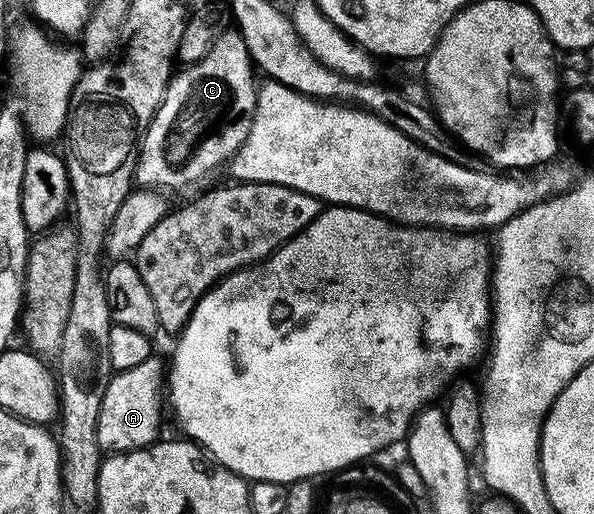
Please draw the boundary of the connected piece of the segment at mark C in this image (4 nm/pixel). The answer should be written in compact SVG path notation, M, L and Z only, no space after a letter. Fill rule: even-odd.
M236 28L225 29L214 48L197 62L185 65L184 71L177 73L168 84L168 91L140 140L140 152L136 160L135 185L149 190L184 190L195 184L199 178L212 174L220 165L231 163L232 158L242 148L252 123L252 113L256 110L258 93L257 71L246 40Z

